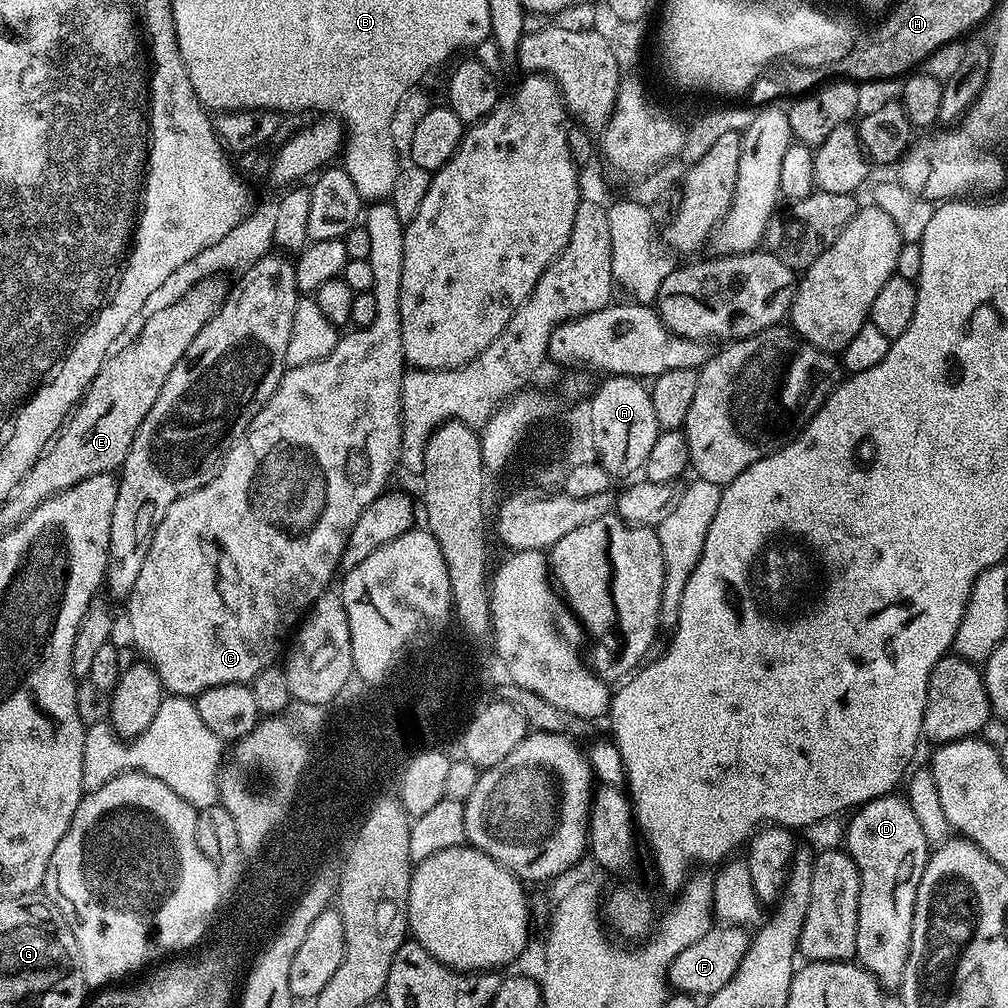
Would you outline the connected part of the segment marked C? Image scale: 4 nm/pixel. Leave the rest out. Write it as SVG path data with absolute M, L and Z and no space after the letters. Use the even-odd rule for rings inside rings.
M372 202L367 205L366 211L362 216L362 227L366 230L366 234L370 234L370 254L368 261L370 262L370 271L374 274L374 286L371 292L374 294L374 302L378 306L378 314L374 314L374 322L370 322L370 326L365 328L353 327L352 332L348 332L337 339L334 350L330 350L330 354L326 354L326 358L315 360L309 364L303 364L297 368L288 368L284 376L280 379L280 385L276 388L275 394L268 399L268 403L254 417L252 424L248 427L248 431L244 433L244 437L228 452L228 456L224 459L224 465L218 470L218 474L214 478L210 478L210 482L206 482L206 486L202 486L198 490L194 490L185 496L179 496L177 500L170 506L170 510L166 510L166 514L162 518L162 522L156 527L154 538L150 542L150 550L146 554L146 562L142 562L142 571L138 574L138 582L134 582L134 586L130 590L130 594L126 597L128 604L128 628L132 631L131 643L134 645L135 651L152 667L158 674L158 678L162 682L165 693L173 696L187 696L195 698L200 693L210 690L214 686L222 686L223 684L248 684L252 681L259 672L273 667L276 655L285 647L286 641L289 639L290 633L297 627L298 621L308 612L318 597L327 591L332 584L332 575L338 572L340 568L340 559L342 558L342 550L346 550L346 542L350 538L350 534L354 530L354 526L358 522L358 518L362 518L362 514L366 510L366 506L370 506L370 502L374 502L374 498L378 498L381 492L389 487L388 479L392 476L392 471L397 471L398 461L400 458L400 443L402 442L402 422L400 421L400 387L404 381L406 371L406 361L404 351L402 350L402 320L400 318L400 290L402 288L402 262L404 261L404 230L406 225L398 220L397 211L389 202Z

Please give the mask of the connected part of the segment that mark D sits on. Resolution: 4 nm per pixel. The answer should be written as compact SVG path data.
M889 794L875 796L851 813L852 821L848 824L848 845L846 851L858 872L860 893L858 894L858 936L856 955L861 968L872 973L885 989L899 989L900 975L904 973L906 958L910 950L910 934L914 916L914 898L924 863L928 860L930 841L922 834L910 802L903 796Z

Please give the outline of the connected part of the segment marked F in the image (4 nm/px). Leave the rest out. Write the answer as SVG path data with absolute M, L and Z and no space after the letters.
M731 923L713 926L706 934L702 934L702 938L698 938L698 942L690 942L690 946L686 946L670 962L667 983L675 991L685 992L688 996L713 996L715 992L722 990L722 986L736 972L748 949L749 939L750 932L747 927Z

